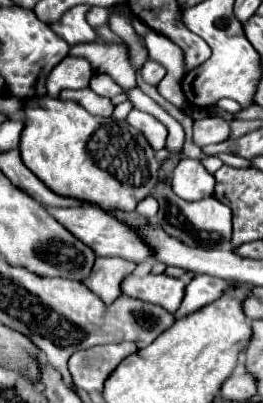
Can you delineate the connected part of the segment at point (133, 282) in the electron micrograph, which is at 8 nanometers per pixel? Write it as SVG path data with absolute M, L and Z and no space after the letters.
M148 274L148 276L128 276L122 282L122 292L132 298L160 304L168 312L176 312L186 294L186 284L180 278L170 278L166 274Z

